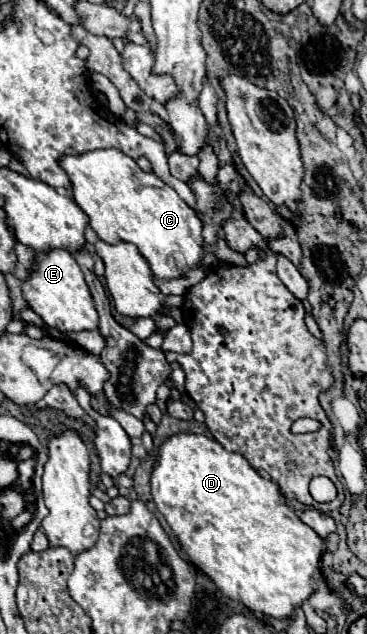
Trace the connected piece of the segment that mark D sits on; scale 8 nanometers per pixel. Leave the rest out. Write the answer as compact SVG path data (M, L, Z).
M178 432L168 436L158 448L150 492L158 512L166 518L190 562L208 574L224 596L242 602L248 610L274 618L290 618L294 608L318 588L316 570L320 568L324 540L280 498L278 484L264 480L242 454L224 450L222 444L204 434Z

